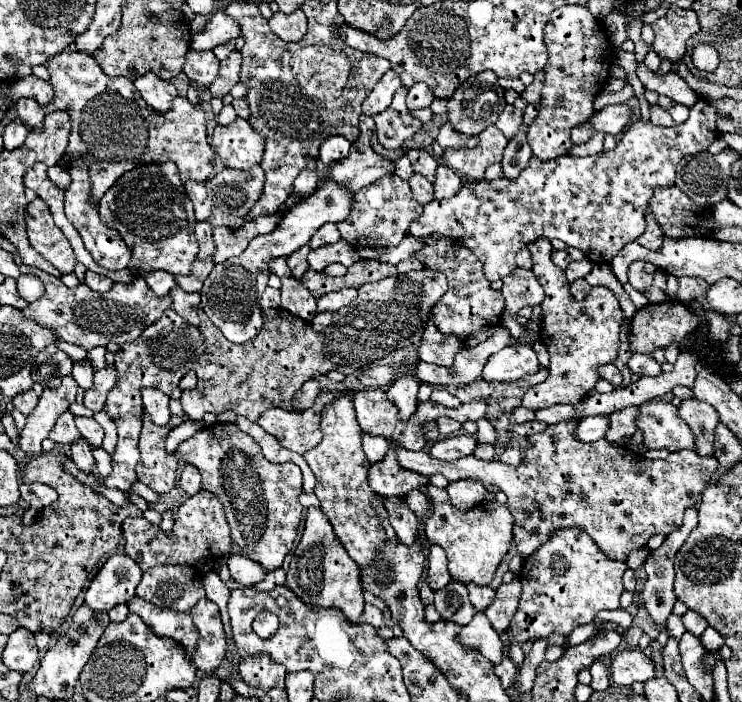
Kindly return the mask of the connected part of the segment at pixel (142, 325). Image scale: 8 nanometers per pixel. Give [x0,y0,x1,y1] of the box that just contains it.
[20,263,172,351]

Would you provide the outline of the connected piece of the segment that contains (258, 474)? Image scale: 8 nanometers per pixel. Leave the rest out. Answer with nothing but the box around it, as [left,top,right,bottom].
[176,423,302,571]

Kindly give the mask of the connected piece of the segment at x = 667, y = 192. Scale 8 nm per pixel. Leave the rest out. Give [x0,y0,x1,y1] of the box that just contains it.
[650,185,720,239]

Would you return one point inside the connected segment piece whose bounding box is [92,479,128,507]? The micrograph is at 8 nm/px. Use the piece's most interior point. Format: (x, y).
(118, 498)

